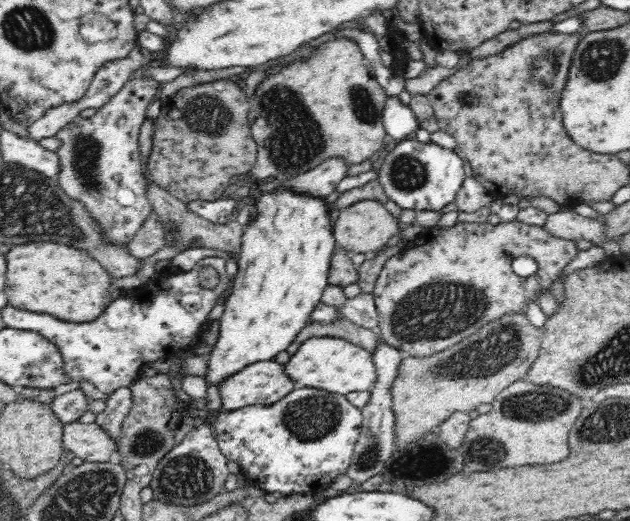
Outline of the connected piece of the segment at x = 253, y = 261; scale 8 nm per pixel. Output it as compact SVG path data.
M278 188L271 192L254 193L249 200L256 208L256 219L248 219L244 226L237 272L232 278L232 290L225 301L225 310L219 318L219 338L207 357L208 369L204 373L206 383L216 387L222 380L251 363L272 360L280 351L286 350L308 325L312 311L321 302L324 290L329 285L327 273L336 248L330 203L323 197L300 194L290 188Z

